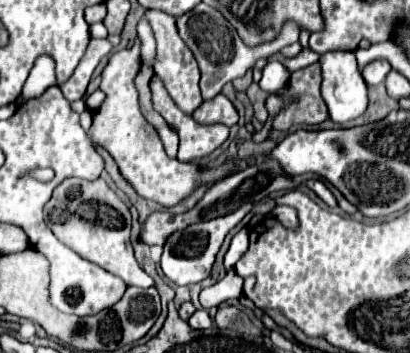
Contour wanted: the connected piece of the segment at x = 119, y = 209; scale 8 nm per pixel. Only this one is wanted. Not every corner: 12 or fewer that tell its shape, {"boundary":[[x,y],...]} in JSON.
{"boundary":[[104,179],[62,181],[46,225],[80,257],[152,287]]}

